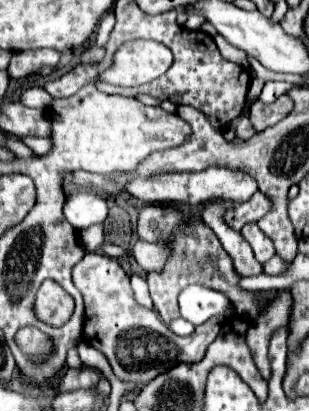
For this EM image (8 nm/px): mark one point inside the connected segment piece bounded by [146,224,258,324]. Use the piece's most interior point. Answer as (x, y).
(206, 263)

